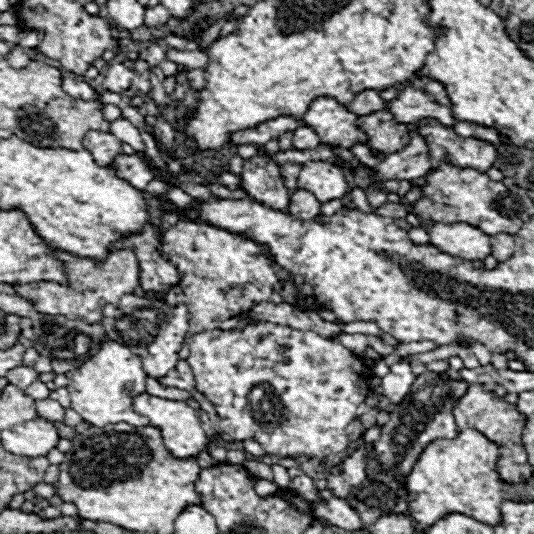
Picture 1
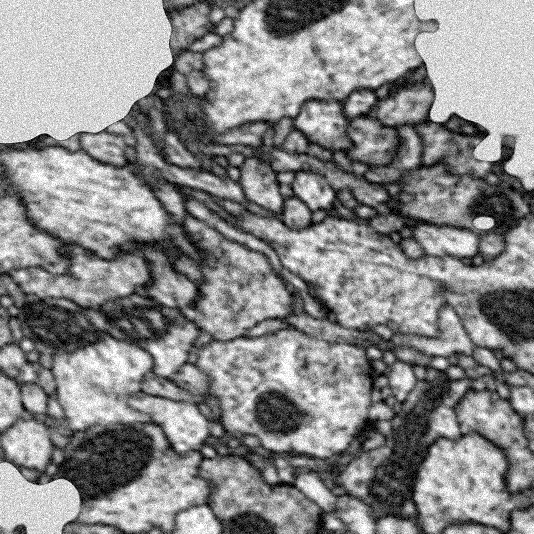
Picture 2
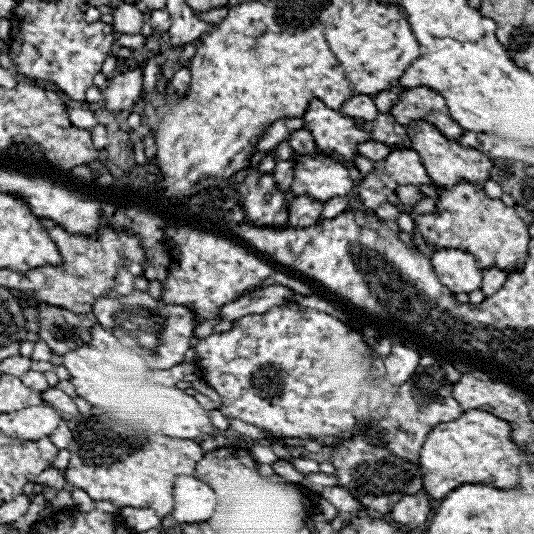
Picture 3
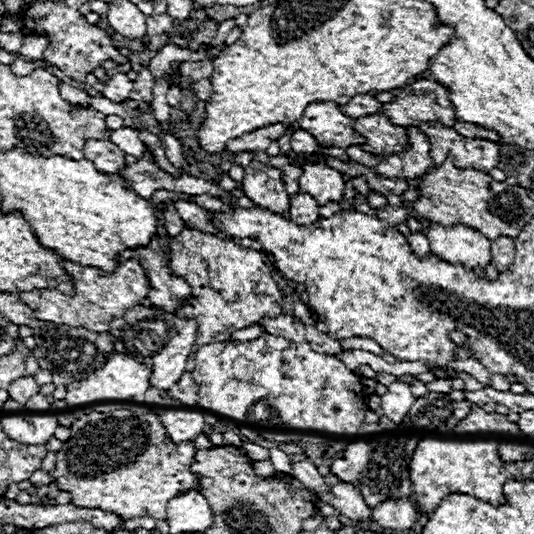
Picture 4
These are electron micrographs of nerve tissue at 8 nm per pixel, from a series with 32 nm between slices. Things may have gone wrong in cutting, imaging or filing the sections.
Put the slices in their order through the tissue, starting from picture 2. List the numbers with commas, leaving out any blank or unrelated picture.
2, 4, 1, 3

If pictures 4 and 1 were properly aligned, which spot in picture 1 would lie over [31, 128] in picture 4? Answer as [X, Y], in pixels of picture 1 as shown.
[32, 119]

